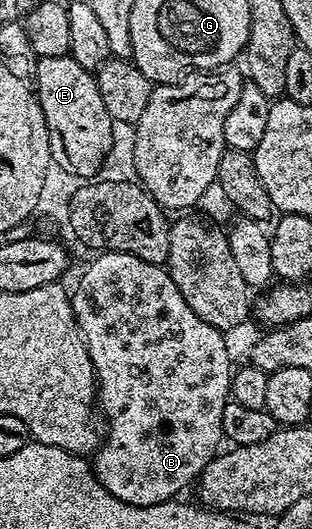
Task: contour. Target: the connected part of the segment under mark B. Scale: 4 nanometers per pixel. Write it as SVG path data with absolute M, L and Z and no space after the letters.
M101 251L99 254L93 255L92 258L93 260L85 266L84 273L81 274L80 281L76 284L76 289L73 287L70 292L74 318L77 326L80 327L80 333L84 336L84 345L96 371L94 400L98 405L98 412L103 423L104 420L108 423L108 432L106 428L106 435L101 439L100 447L94 453L96 461L93 459L90 467L96 474L96 481L114 498L143 508L154 506L179 497L181 495L179 492L187 484L188 487L195 485L196 481L200 479L204 467L218 455L218 449L221 447L219 444L222 444L224 440L222 410L226 410L226 406L230 403L234 363L232 364L232 356L228 353L228 344L224 341L227 340L225 333L202 322L202 318L198 318L198 314L194 314L194 310L190 310L190 306L186 306L186 298L182 298L178 286L174 286L167 267L144 262L140 258L136 258L134 254L128 253Z

